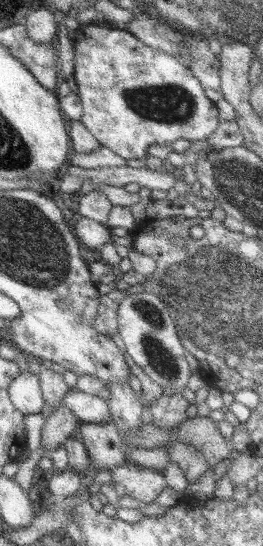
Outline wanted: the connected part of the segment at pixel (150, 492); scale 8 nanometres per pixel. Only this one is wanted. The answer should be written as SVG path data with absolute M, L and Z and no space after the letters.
M132 461L111 470L111 473L113 482L126 487L127 494L142 504L154 502L168 488L168 480L164 473L142 468Z

